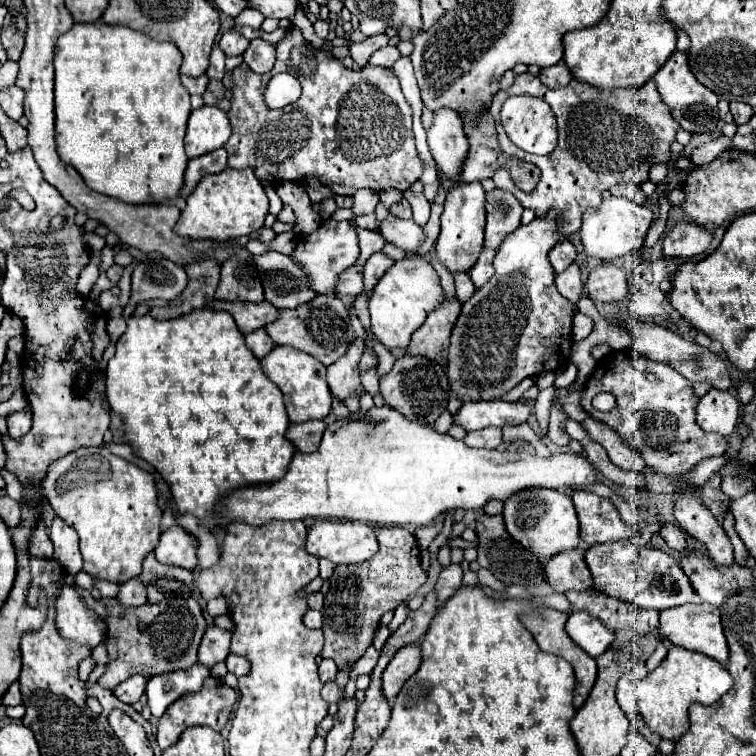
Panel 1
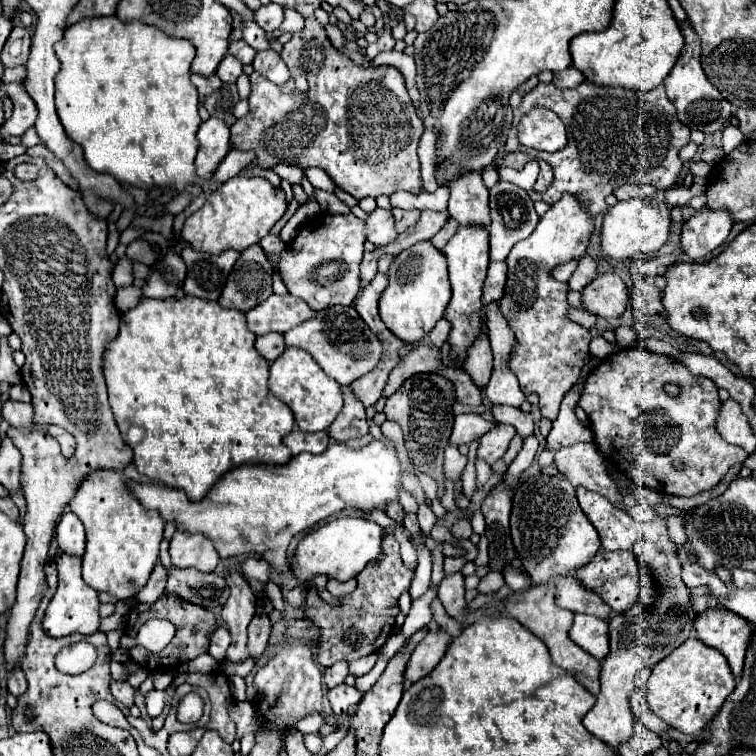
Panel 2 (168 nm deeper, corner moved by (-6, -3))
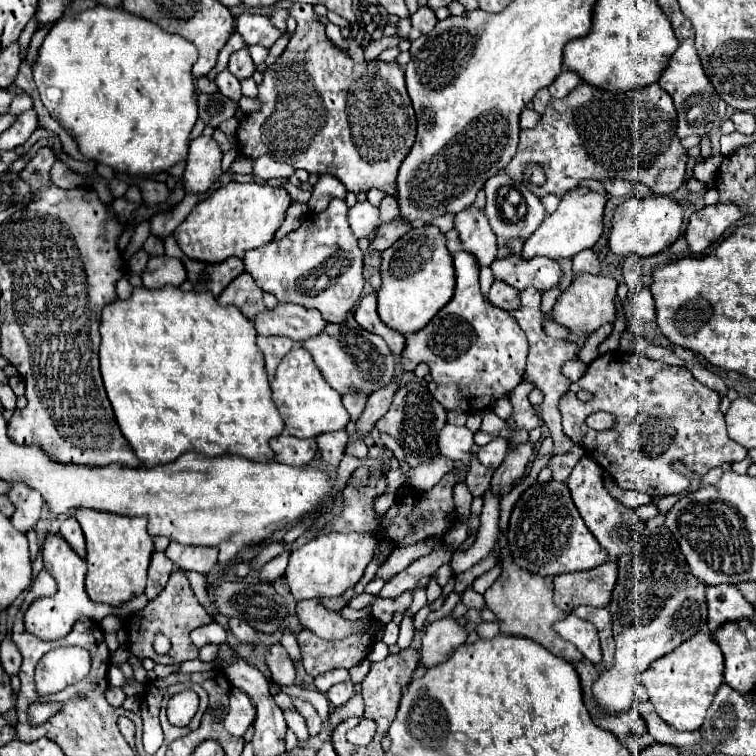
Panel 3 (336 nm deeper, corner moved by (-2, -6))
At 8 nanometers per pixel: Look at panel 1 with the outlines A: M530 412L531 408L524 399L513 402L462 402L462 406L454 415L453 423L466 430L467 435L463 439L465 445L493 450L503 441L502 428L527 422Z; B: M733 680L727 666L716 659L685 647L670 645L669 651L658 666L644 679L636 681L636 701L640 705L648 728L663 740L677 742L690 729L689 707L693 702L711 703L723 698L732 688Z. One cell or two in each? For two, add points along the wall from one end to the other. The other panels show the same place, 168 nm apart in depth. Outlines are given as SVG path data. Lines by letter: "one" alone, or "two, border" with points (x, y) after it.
A: two, border (501, 428), (492, 425), (467, 432)
B: one

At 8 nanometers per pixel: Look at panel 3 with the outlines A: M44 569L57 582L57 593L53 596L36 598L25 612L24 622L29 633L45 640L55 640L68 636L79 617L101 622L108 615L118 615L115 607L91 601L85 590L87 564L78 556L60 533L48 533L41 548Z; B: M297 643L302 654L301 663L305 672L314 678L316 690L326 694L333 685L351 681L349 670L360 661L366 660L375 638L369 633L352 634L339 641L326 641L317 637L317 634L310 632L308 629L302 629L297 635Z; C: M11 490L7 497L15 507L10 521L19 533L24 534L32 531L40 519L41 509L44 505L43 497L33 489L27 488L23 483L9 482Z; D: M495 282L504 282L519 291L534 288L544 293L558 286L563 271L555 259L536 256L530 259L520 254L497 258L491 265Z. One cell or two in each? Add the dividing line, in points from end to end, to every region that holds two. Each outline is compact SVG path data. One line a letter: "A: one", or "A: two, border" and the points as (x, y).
A: one
B: two, border (348, 670), (342, 667), (331, 668), (313, 677)
C: one
D: one

